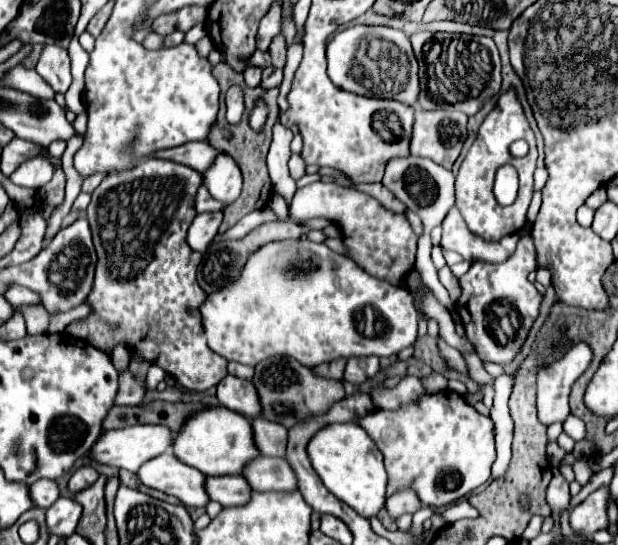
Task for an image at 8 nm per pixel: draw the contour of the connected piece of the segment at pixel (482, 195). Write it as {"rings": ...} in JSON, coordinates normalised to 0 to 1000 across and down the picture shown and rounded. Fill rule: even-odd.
{"rings":[[[827,160],[817,171],[811,171],[801,200],[785,215],[785,222],[775,233],[772,255],[762,266],[759,281],[752,284],[739,328],[736,328],[736,376],[746,387],[759,424],[769,431],[782,435],[785,442],[807,442],[817,431],[830,431],[850,413],[850,394],[853,380],[862,361],[862,314],[866,314],[866,295],[869,295],[869,270],[866,270],[866,248],[856,233],[856,222],[850,215],[850,204],[837,182],[837,167]],[[837,255],[850,255],[856,262],[856,281],[843,292],[830,292],[824,284],[824,266]],[[811,303],[830,303],[840,317],[840,361],[830,376],[811,380],[801,369],[798,358],[798,325],[801,314]]]}

